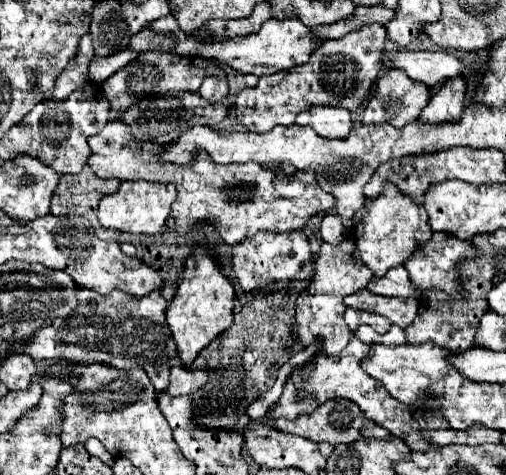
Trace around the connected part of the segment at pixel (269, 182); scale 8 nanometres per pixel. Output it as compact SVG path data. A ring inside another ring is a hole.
M110 121L98 135L88 139L92 155L88 157L88 165L94 169L94 173L102 179L120 179L120 181L154 181L154 183L174 183L178 189L178 213L188 213L196 219L200 225L214 225L220 241L226 245L236 245L244 237L252 237L258 231L272 231L272 233L284 233L292 229L304 227L314 215L328 213L334 209L334 195L318 189L318 181L314 171L296 171L292 175L286 175L282 170L272 171L268 167L262 167L258 163L244 163L244 165L218 165L212 163L210 157L202 151L192 165L164 165L158 161L160 153L166 151L166 145L152 145L152 143L140 143L130 135L130 127L122 121Z

